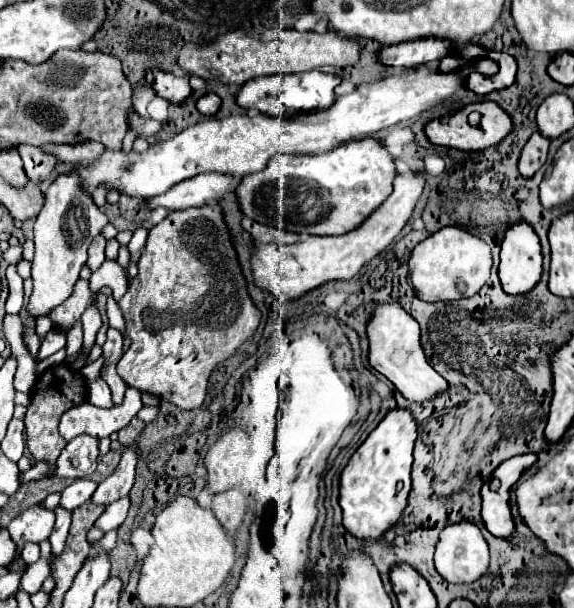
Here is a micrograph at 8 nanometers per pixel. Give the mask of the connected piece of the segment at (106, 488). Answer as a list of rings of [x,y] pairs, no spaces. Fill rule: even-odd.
[[[112,442],[112,450],[120,450],[122,452],[122,460],[118,464],[118,468],[114,470],[112,476],[108,476],[102,484],[98,484],[92,502],[94,504],[112,504],[124,496],[128,496],[130,488],[134,486],[134,474],[136,474],[136,462],[138,462],[138,454],[134,452],[134,448],[122,444],[122,442]]]

